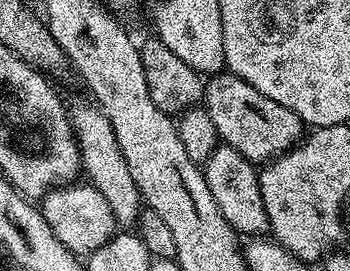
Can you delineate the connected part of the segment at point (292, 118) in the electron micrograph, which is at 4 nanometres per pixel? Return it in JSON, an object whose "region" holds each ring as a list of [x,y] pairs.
{"region":[[[227,70],[213,75],[205,83],[202,107],[210,114],[217,137],[253,162],[275,160],[277,156],[295,148],[306,128],[294,110],[274,102],[274,98],[266,98],[266,94],[258,94],[254,86]]]}

